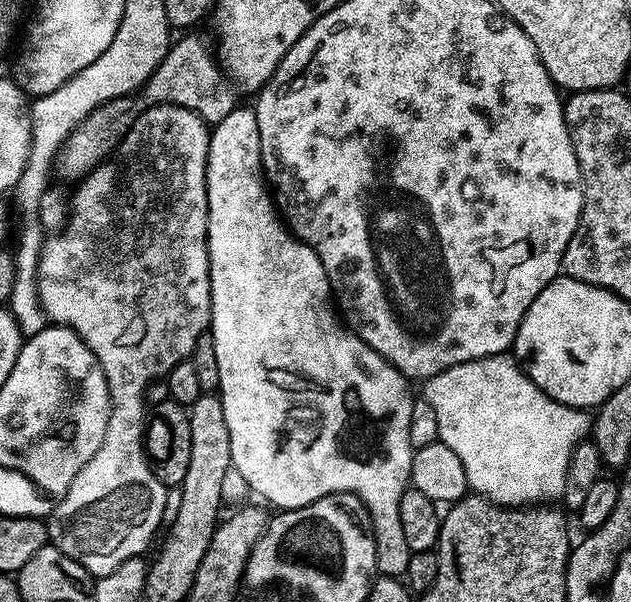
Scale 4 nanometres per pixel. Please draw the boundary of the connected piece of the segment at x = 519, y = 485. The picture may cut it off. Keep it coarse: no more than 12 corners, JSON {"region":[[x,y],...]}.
{"region":[[509,353],[425,379],[438,441],[503,508],[561,499],[585,409]]}

